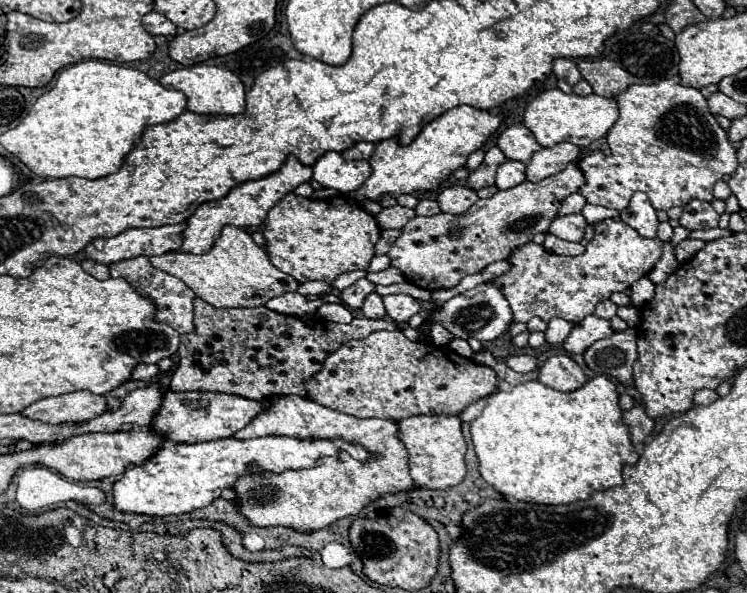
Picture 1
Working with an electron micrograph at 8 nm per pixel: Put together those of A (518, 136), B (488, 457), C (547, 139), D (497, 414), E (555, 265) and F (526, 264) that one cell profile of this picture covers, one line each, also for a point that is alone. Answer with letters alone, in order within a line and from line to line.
A
B D
C
E F

